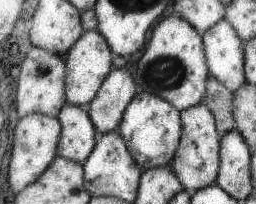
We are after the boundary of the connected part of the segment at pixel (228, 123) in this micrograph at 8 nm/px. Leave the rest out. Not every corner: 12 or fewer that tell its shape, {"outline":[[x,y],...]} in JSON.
{"outline":[[217,78],[201,103],[216,115],[222,136],[236,129],[232,93]]}

